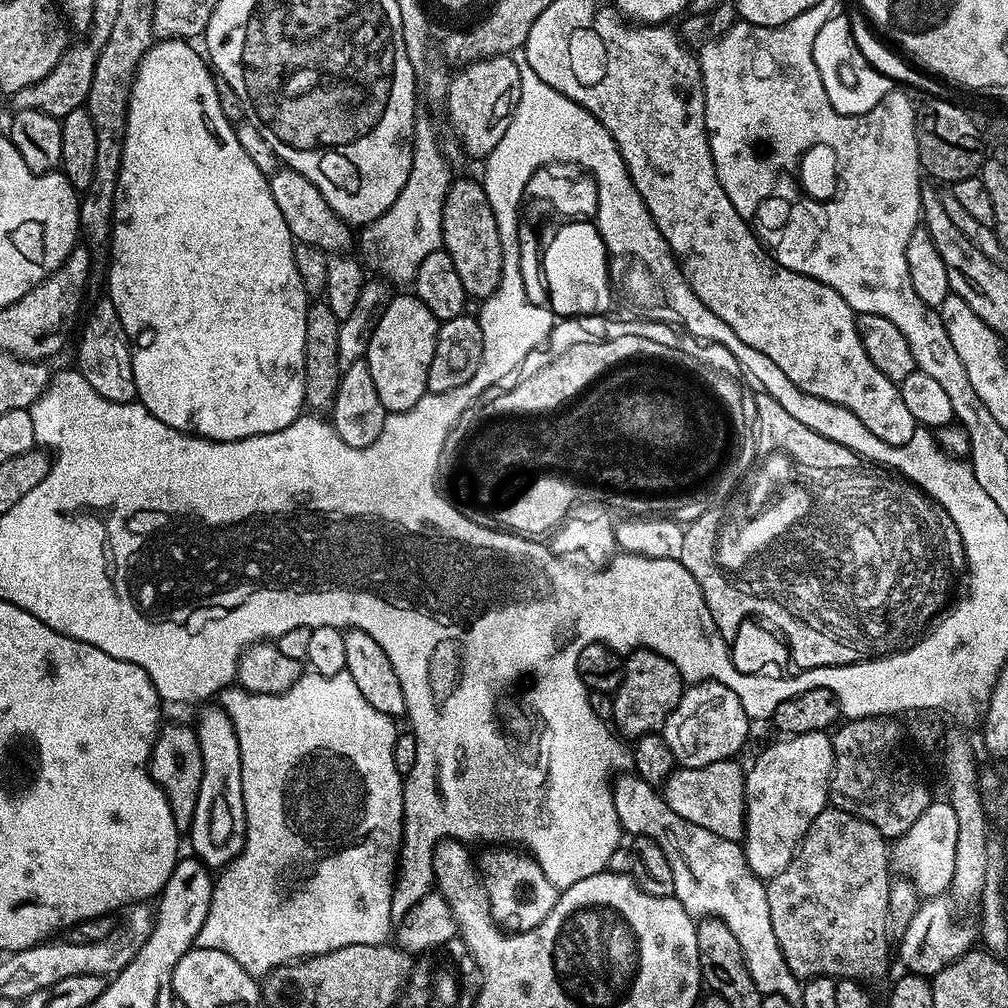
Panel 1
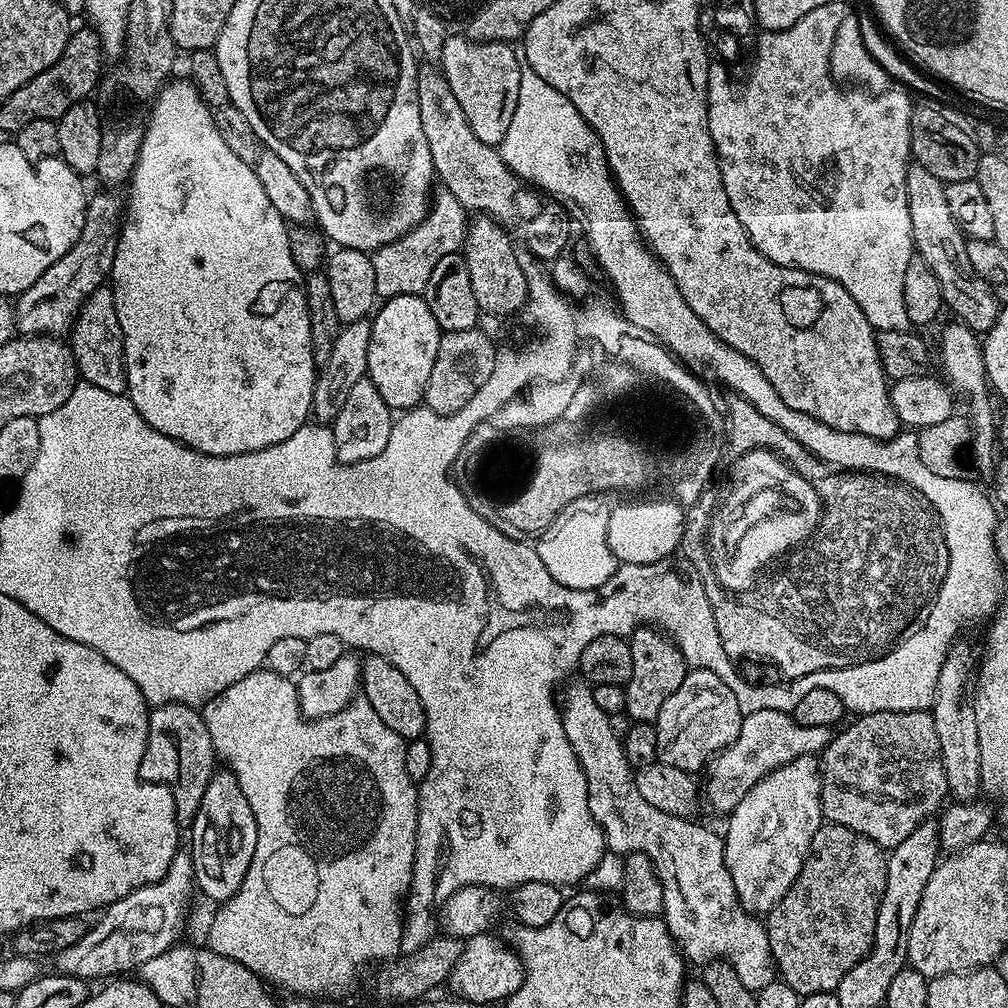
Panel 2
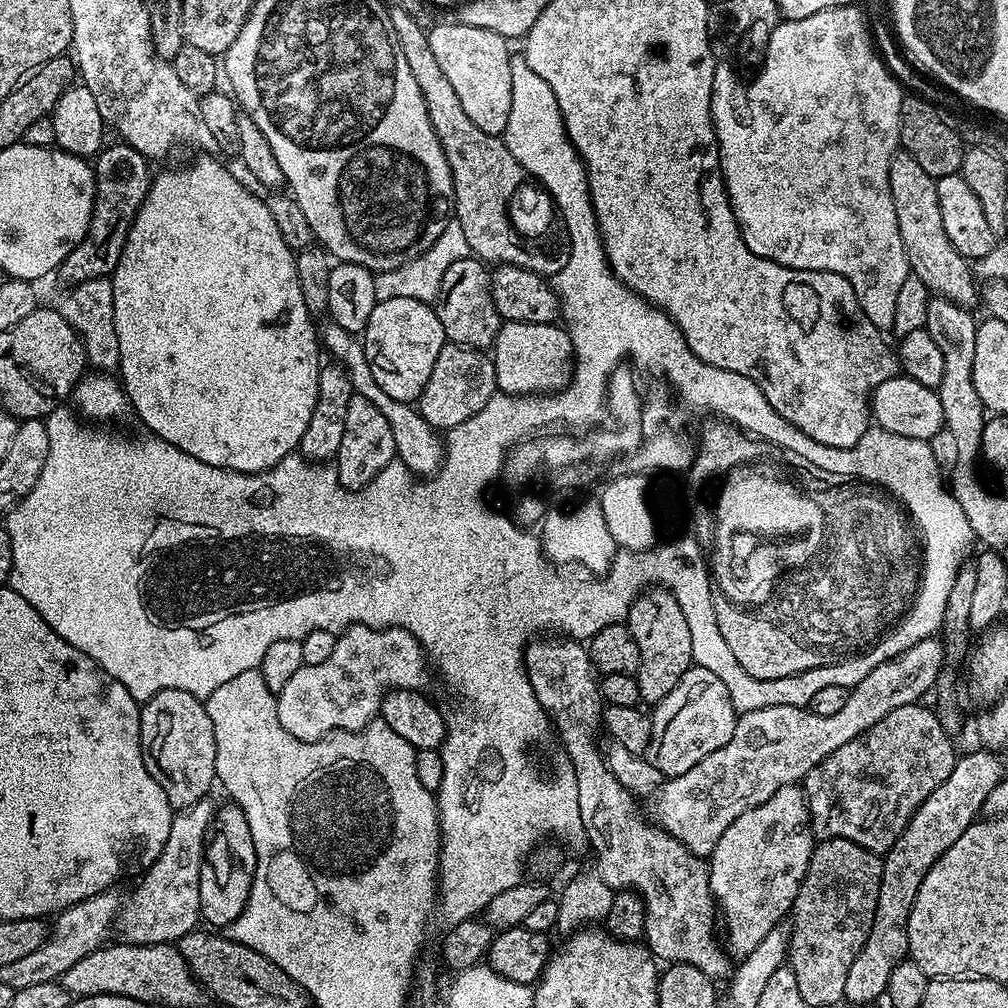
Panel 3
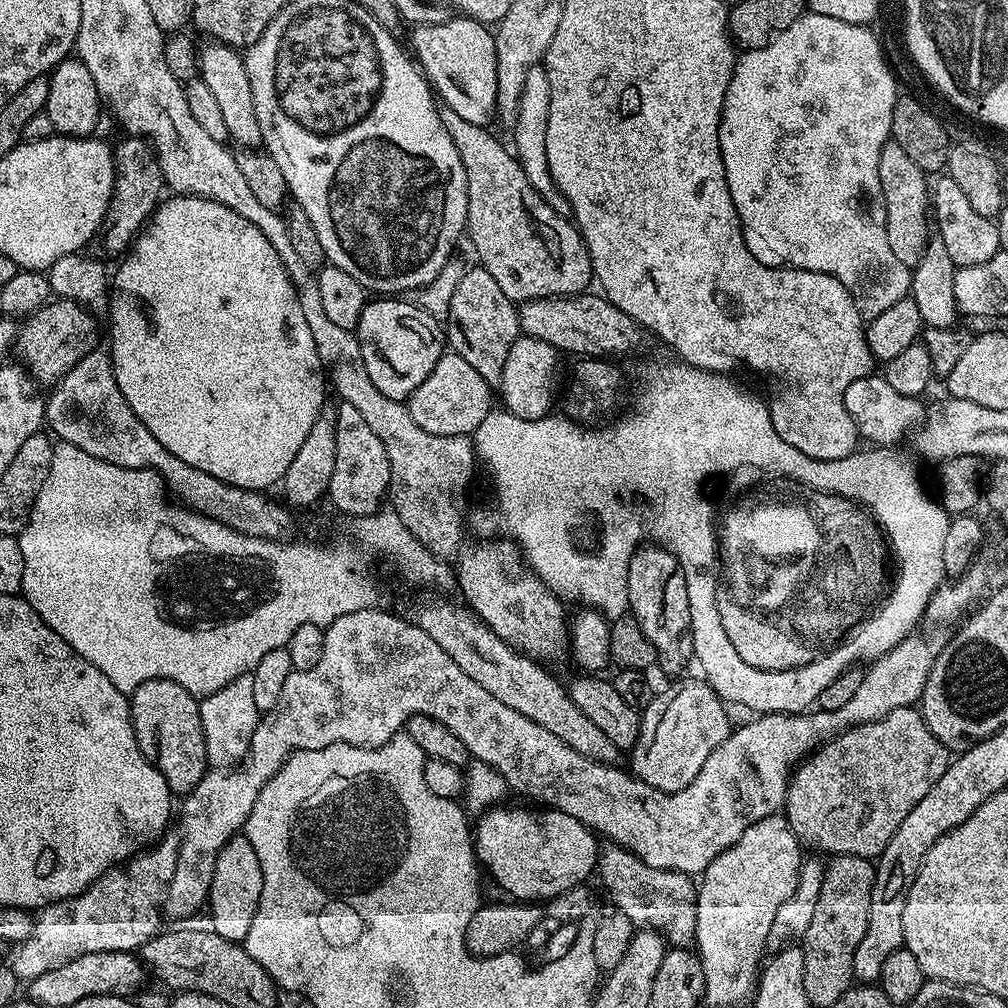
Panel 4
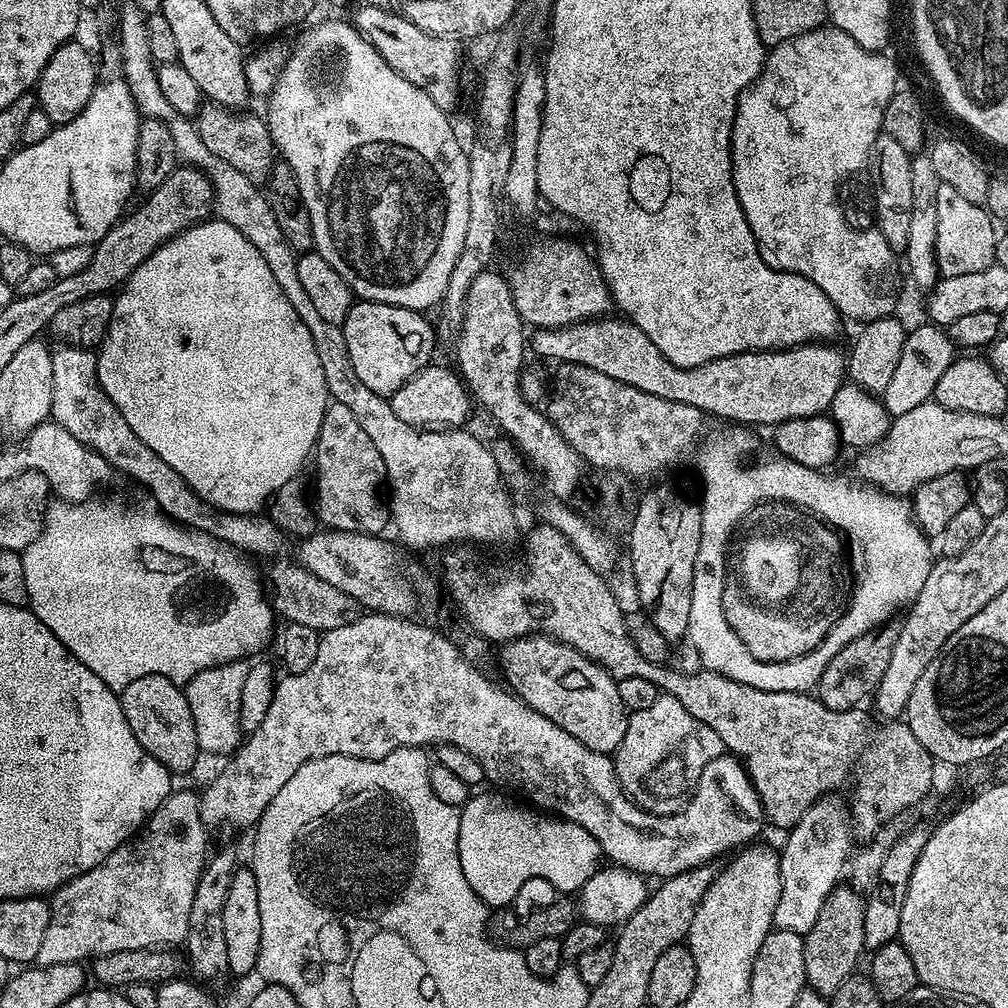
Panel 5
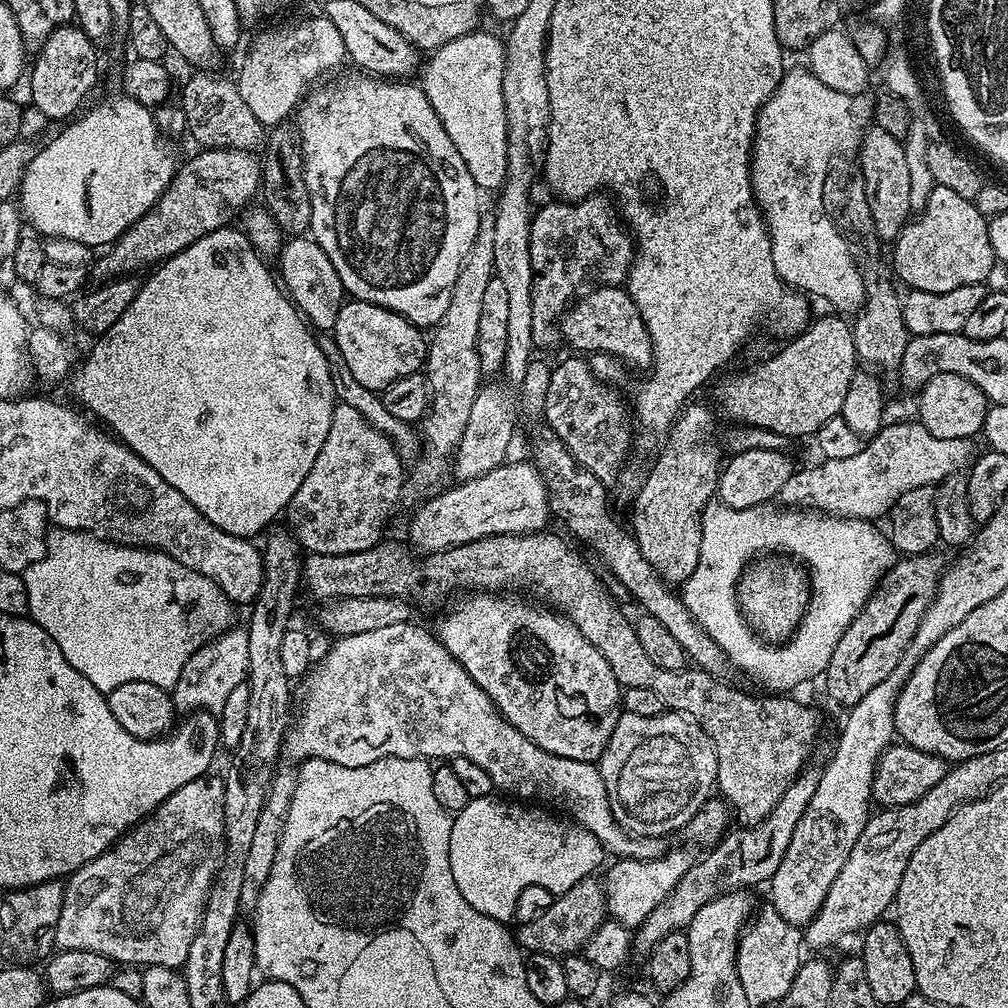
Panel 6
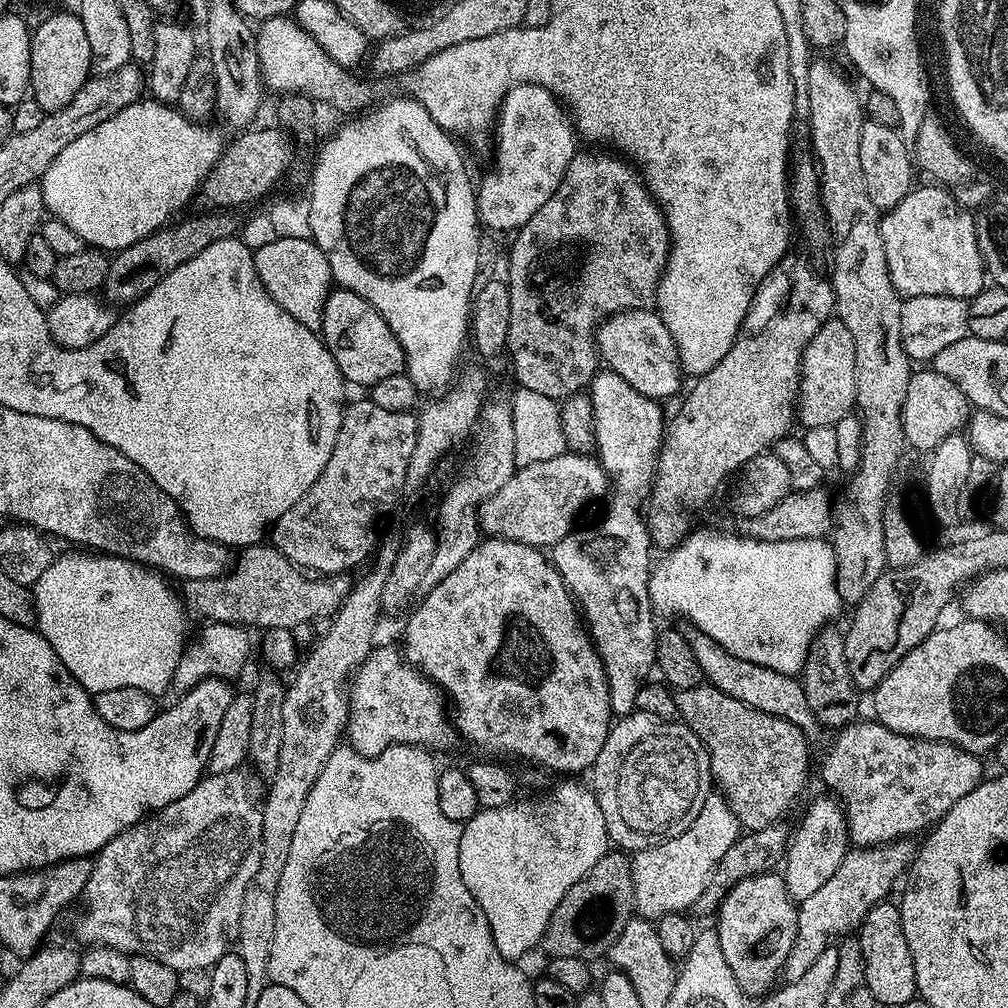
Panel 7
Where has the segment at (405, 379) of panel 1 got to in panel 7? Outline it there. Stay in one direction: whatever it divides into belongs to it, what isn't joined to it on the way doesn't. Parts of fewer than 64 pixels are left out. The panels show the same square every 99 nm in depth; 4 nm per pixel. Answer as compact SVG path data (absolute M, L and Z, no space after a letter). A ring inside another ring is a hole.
M336 286L328 293L322 339L349 385L371 386L382 382L382 378L398 376L405 371L402 346L390 326L386 326L382 314L378 314L378 310L374 310L366 298L348 288Z

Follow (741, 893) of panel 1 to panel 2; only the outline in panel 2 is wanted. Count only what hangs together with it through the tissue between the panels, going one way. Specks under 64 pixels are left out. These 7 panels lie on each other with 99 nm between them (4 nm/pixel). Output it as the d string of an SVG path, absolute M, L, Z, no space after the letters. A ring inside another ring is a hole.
M576 678L563 692L564 700L562 696L562 703L559 705L562 730L566 730L566 742L570 742L584 771L588 787L588 809L594 822L604 832L607 851L617 854L646 853L662 884L664 925L670 930L672 940L680 949L685 961L692 963L693 960L697 966L703 966L719 958L732 967L742 986L746 986L751 992L761 992L766 986L770 986L772 981L777 979L778 973L772 959L770 942L767 940L767 930L753 913L740 905L740 899L736 897L730 870L726 870L721 833L711 832L710 829L695 824L692 818L671 816L669 812L654 810L654 806L650 806L650 802L646 802L642 794L638 794L634 769L624 753L621 733L616 733L616 728L612 725L615 724L613 717L604 713L594 702L591 687L583 679Z

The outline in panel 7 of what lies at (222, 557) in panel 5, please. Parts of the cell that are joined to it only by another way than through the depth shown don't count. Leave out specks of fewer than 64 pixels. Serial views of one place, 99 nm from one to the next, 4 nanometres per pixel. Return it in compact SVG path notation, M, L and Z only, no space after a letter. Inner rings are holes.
M88 550L68 551L72 552L57 555L52 564L46 566L46 574L34 585L38 631L54 646L54 654L62 658L62 666L70 670L88 693L134 686L134 690L146 690L154 697L163 697L163 692L172 688L178 658L182 658L190 639L190 613L177 589L175 592L159 571L120 556L93 554Z

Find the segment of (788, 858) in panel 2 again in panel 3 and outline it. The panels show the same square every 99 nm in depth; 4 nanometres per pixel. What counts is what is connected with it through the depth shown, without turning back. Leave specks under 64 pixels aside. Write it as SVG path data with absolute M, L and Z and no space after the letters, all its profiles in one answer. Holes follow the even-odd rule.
M799 783L782 786L766 802L748 808L730 826L726 826L726 834L718 838L718 846L714 846L708 877L712 898L716 902L719 915L722 917L722 932L728 935L726 948L733 957L743 958L770 934L781 923L780 920L792 911L792 903L798 894L803 876L807 872L814 847L812 829L808 823L808 799Z

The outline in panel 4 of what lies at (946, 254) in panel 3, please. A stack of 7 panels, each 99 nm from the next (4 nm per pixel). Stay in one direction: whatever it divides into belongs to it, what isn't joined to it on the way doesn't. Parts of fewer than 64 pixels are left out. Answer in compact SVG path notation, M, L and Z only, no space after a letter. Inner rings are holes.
M889 139L882 146L878 158L878 176L880 178L880 195L882 215L886 226L886 238L894 250L894 255L902 266L910 270L915 268L920 255L924 252L924 245L930 239L930 180L925 172L920 169L918 162L913 162L906 155L906 150L898 146L898 142Z

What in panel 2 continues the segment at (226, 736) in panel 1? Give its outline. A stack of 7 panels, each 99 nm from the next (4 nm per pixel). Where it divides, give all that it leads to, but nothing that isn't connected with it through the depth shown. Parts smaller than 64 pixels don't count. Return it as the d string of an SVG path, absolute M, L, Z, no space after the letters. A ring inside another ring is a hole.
M230 770L213 772L210 782L206 782L206 794L202 794L202 806L190 825L192 831L192 865L194 884L208 900L223 902L229 900L242 886L246 870L254 858L254 846L258 846L258 826L238 778Z

